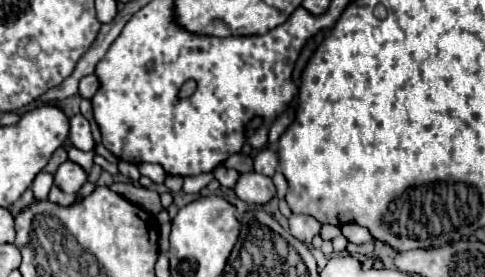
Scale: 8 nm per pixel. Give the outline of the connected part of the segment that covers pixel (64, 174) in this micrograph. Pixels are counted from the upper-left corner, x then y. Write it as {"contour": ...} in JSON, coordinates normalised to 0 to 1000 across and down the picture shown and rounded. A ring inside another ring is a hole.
{"contour":[[[130,585],[122,599],[122,614],[113,621],[113,671],[134,693],[134,700],[159,700],[167,686],[167,671],[179,650],[179,628],[171,621],[167,599],[159,599],[155,585]]]}

